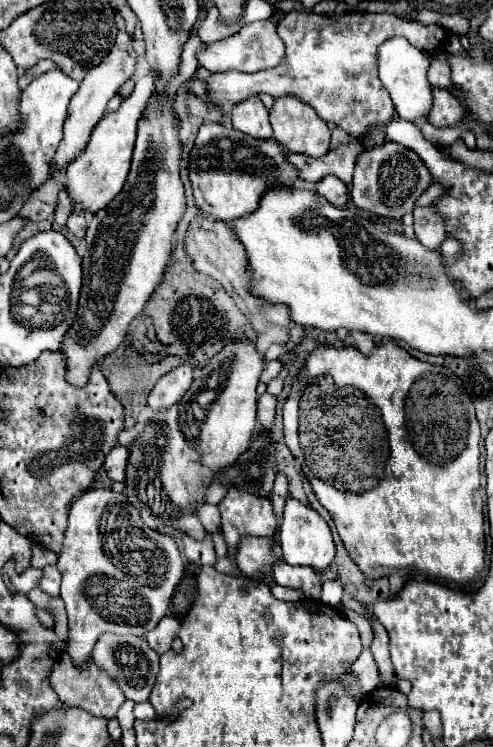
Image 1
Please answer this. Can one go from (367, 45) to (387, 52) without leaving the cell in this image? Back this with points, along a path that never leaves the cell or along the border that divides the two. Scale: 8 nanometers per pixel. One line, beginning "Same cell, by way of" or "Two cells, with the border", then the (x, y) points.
Two cells, with the border (394, 111), (392, 98), (379, 78), (377, 66), (378, 47), (392, 37), (402, 36), (416, 49), (432, 54)

